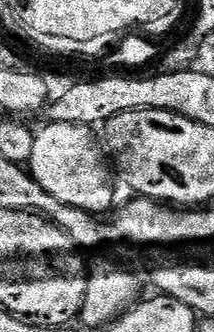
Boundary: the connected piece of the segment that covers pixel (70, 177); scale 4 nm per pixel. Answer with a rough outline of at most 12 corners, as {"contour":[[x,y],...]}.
{"contour":[[58,122],[35,133],[39,188],[94,216],[114,209],[98,135]]}

